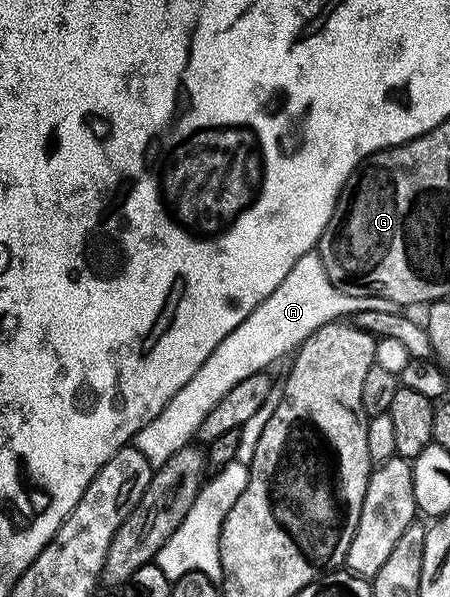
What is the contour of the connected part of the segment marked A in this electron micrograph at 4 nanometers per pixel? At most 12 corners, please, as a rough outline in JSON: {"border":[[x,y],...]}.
{"border":[[320,254],[207,356],[137,433],[155,468],[196,439],[247,376],[296,351],[323,324],[386,298],[348,294]]}

